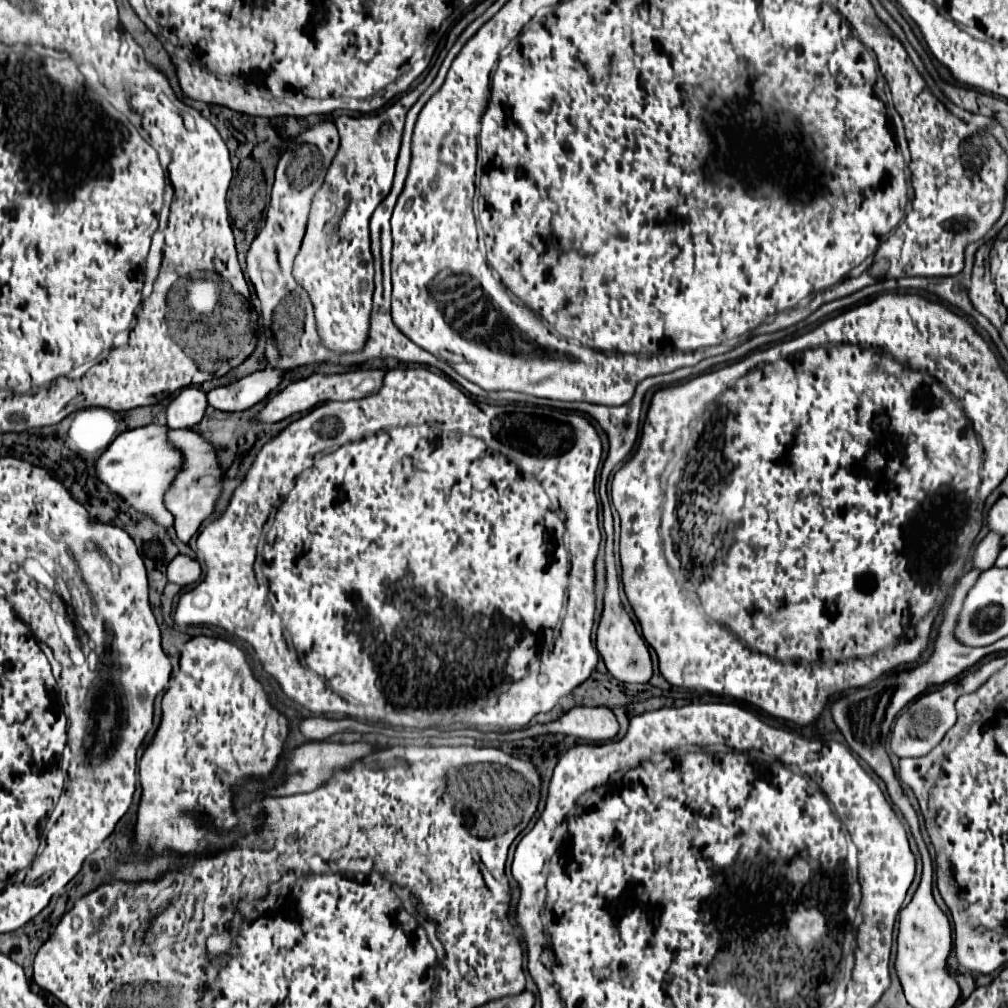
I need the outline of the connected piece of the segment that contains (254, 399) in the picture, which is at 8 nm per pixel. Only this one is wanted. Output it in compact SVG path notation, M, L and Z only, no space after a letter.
M265 367L263 371L255 371L239 381L233 381L225 387L217 387L207 393L209 405L219 411L247 411L261 403L271 391L279 387L287 371Z

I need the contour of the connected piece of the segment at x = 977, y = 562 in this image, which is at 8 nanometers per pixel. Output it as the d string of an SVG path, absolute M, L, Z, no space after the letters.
M987 533L987 537L977 545L975 555L973 555L973 567L975 569L989 569L995 565L995 559L1001 551L1001 535L999 533Z

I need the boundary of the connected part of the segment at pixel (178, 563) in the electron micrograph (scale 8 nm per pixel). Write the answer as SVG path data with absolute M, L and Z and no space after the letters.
M177 555L167 567L167 579L177 585L191 585L201 577L201 565L189 555Z

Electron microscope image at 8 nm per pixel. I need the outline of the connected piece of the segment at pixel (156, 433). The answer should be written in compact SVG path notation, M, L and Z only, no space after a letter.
M145 425L131 431L121 433L109 449L97 459L97 477L109 485L115 493L119 493L127 503L131 503L137 511L153 517L159 525L173 527L173 513L165 507L165 493L181 471L185 459L181 451L173 443L169 443L169 427L167 425Z

